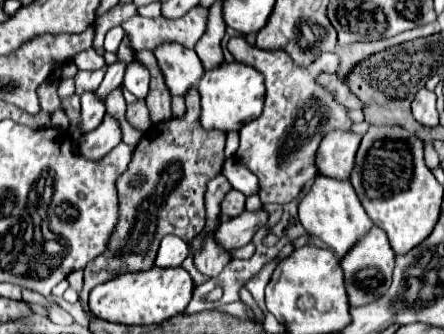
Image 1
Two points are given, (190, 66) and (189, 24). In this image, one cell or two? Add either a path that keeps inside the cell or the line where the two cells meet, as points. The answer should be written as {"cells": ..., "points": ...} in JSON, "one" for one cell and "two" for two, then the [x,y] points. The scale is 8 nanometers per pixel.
{"cells":"two","points":[[153,51],[157,46],[159,46],[160,43],[163,42],[178,42],[179,44],[186,46],[187,48],[195,49]]}

